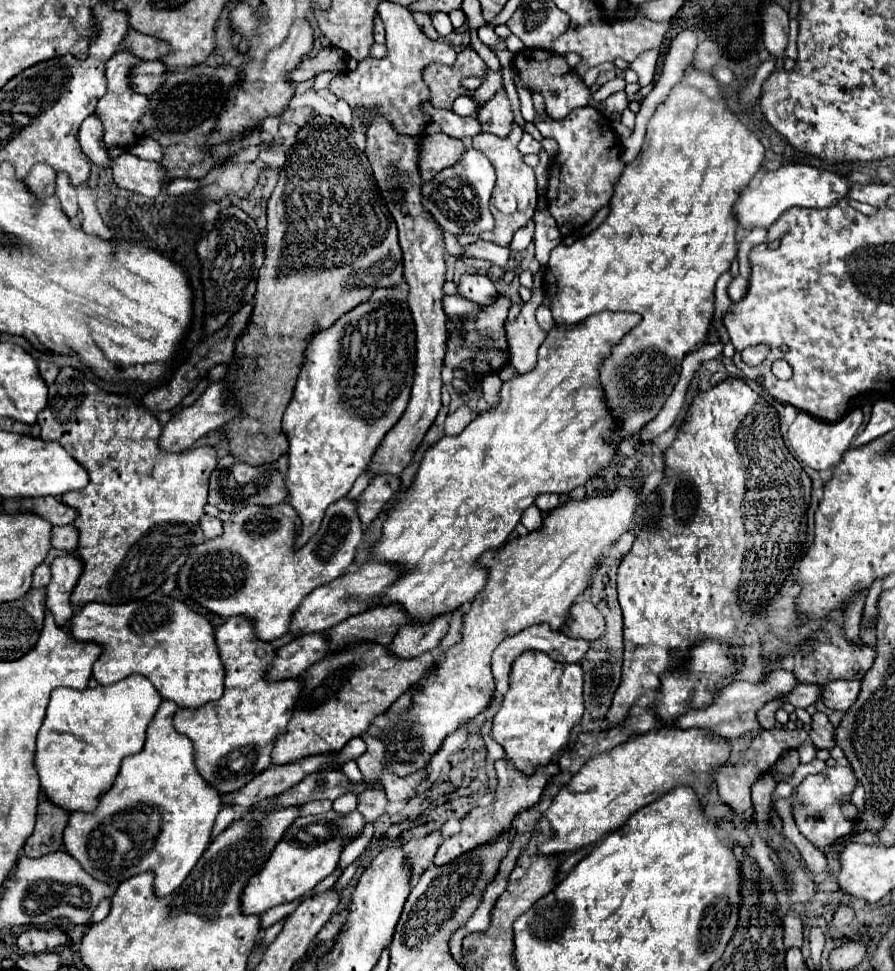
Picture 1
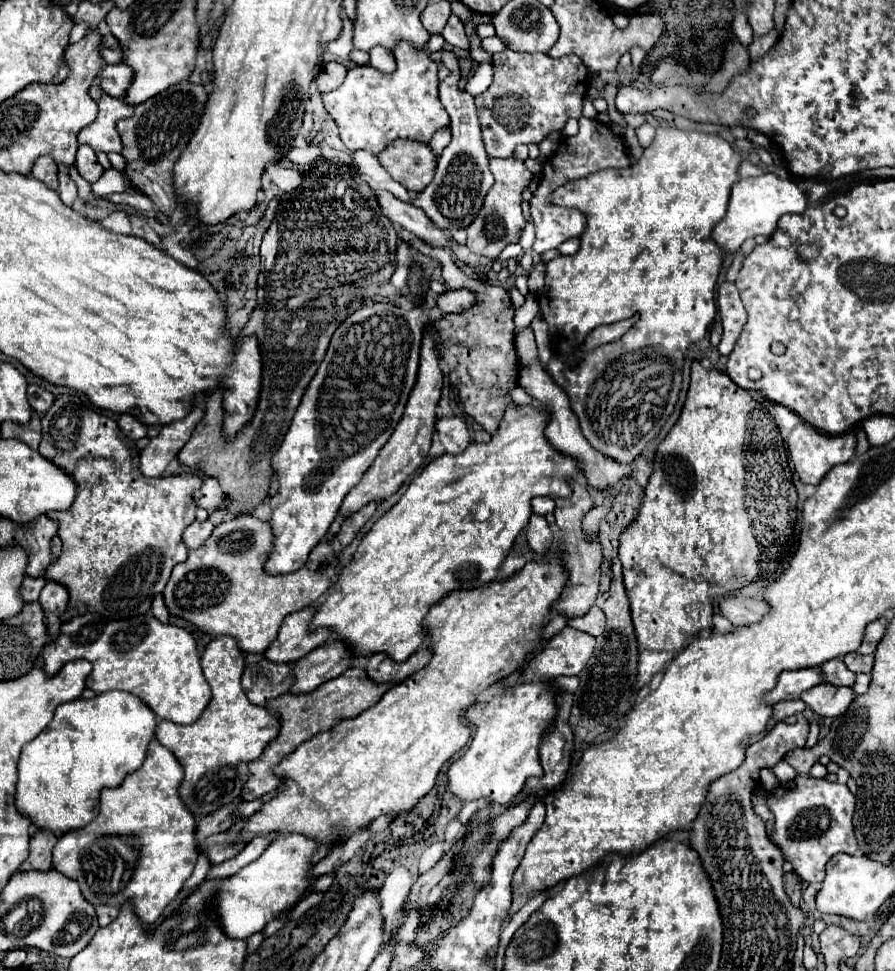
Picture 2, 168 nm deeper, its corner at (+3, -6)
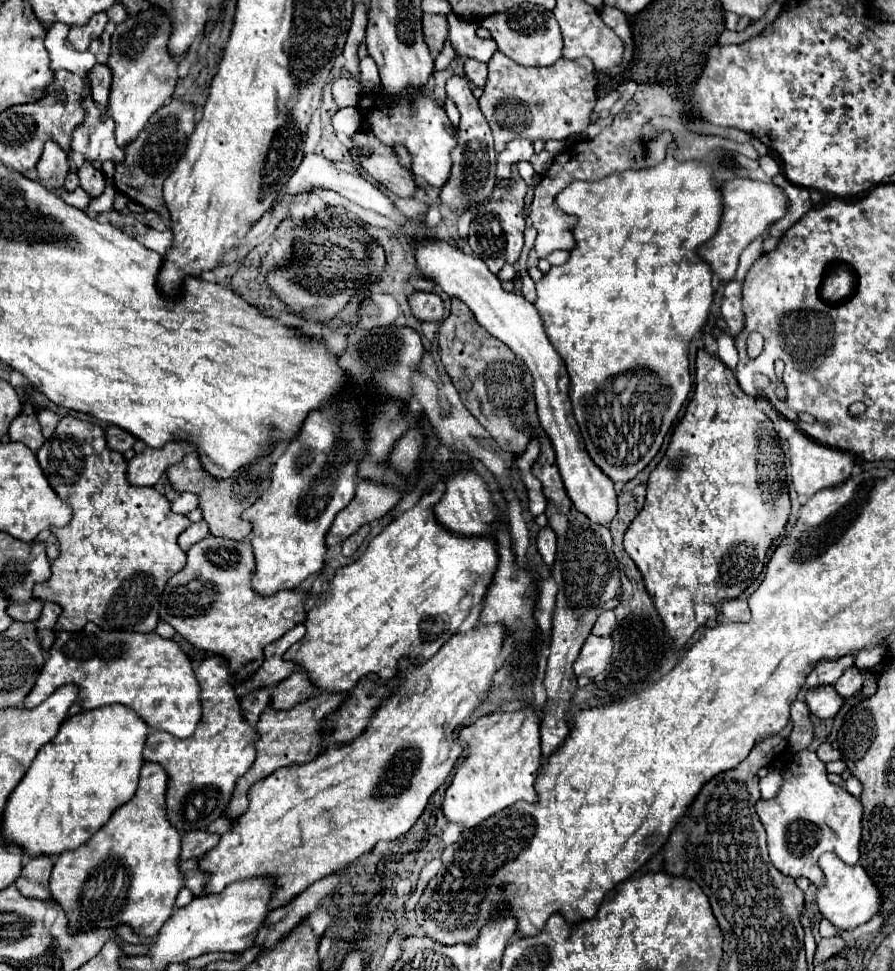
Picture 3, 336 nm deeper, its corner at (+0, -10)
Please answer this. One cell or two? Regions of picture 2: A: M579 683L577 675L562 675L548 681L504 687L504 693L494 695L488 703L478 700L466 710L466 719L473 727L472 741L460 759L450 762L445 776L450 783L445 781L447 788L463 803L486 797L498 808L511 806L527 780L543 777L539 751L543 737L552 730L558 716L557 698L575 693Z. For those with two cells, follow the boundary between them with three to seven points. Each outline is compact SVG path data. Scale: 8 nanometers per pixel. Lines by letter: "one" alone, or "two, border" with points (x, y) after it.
A: one

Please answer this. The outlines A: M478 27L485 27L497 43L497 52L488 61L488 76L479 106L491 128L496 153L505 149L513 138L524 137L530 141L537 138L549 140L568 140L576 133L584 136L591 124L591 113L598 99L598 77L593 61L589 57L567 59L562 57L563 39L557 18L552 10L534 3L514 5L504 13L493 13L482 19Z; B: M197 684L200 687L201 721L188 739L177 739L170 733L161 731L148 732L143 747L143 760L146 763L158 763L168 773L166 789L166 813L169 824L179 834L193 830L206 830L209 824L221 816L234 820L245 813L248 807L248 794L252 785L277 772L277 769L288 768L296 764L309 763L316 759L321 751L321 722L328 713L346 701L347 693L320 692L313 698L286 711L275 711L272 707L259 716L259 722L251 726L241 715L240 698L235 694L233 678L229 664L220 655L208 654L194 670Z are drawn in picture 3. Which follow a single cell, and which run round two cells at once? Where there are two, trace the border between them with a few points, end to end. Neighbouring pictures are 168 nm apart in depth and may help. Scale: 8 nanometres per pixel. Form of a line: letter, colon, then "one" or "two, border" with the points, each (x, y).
A: two, border (498, 50), (524, 66), (548, 66), (561, 55)
B: two, border (254, 726), (257, 735), (255, 758), (234, 783), (223, 815)

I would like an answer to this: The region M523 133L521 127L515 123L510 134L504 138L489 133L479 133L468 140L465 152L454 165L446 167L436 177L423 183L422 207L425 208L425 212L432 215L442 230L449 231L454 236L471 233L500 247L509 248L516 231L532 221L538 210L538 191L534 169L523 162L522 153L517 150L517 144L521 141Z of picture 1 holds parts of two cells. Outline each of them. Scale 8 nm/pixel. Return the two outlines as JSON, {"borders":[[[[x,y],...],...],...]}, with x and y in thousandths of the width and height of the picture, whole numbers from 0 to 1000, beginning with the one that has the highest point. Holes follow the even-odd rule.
{"borders":[[[[578,128],[572,129],[572,135],[566,141],[554,141],[546,137],[535,137],[523,144],[523,149],[534,153],[544,161],[554,177],[553,194],[547,204],[547,217],[552,225],[552,236],[537,239],[534,244],[547,248],[559,254],[569,255],[577,238],[594,228],[601,216],[600,188],[597,174],[584,167],[583,158],[578,154],[584,135]]],[[[522,149],[516,162],[507,170],[474,187],[470,193],[470,209],[492,235],[507,243],[526,240],[536,242],[552,236],[552,225],[547,217],[547,204],[553,194],[554,177],[549,166],[534,153]]]]}

